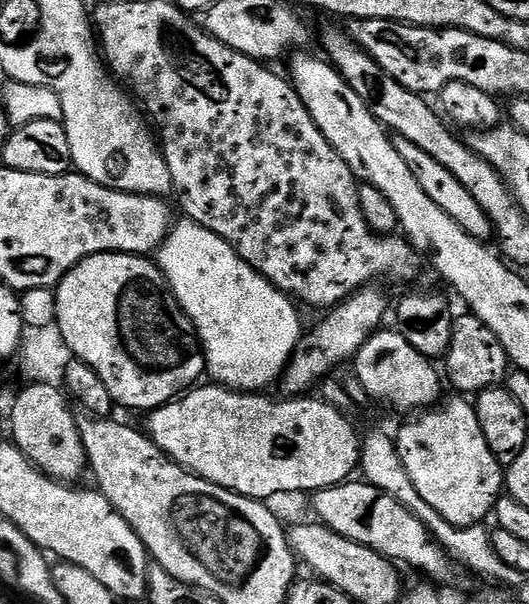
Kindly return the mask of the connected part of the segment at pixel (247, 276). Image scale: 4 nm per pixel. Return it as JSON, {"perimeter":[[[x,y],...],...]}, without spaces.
{"perimeter":[[[189,220],[181,221],[171,225],[170,233],[156,251],[156,261],[166,278],[169,293],[194,325],[194,333],[206,355],[205,373],[208,378],[210,374],[211,383],[226,386],[229,390],[265,391],[265,386],[281,377],[289,358],[303,341],[299,307],[263,274],[257,274],[223,238],[216,236],[216,232]]]}

